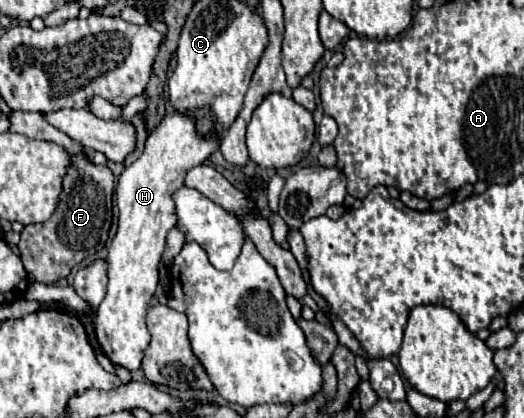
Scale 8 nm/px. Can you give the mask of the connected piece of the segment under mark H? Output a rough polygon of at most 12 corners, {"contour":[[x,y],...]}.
{"contour":[[172,113],[118,179],[96,313],[106,357],[140,369],[172,193],[216,149]]}

